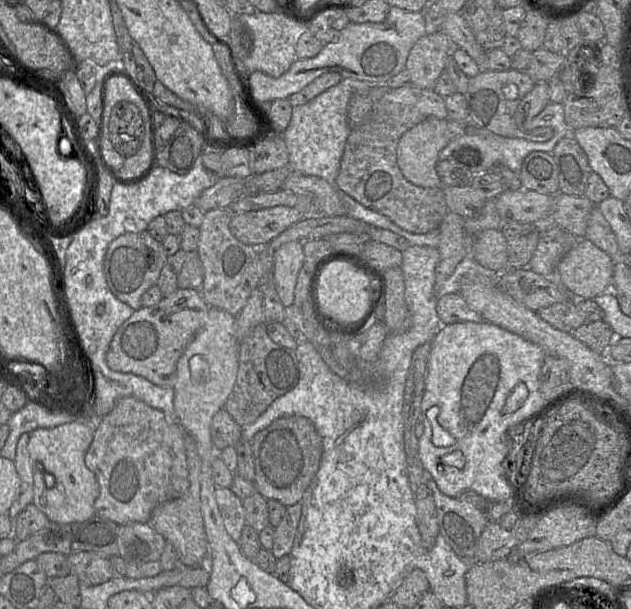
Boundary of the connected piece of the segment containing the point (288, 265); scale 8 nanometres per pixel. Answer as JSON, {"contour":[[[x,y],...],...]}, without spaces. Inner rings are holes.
{"contour":[[[301,241],[288,242],[275,250],[275,288],[285,308],[294,304],[297,278],[304,262],[305,255]]]}

